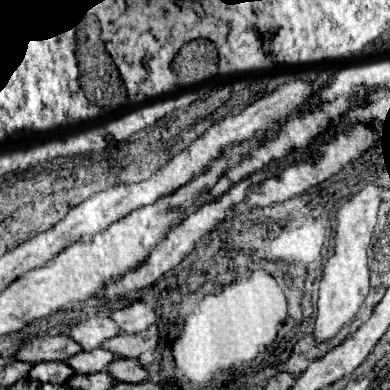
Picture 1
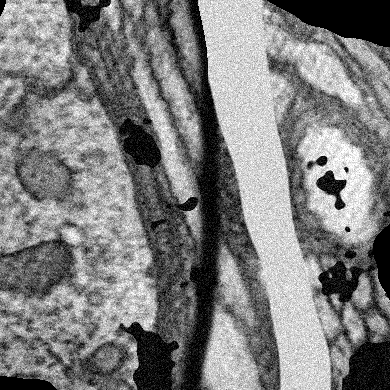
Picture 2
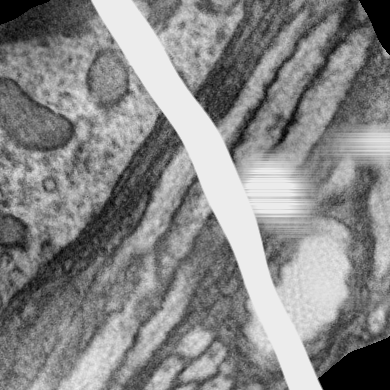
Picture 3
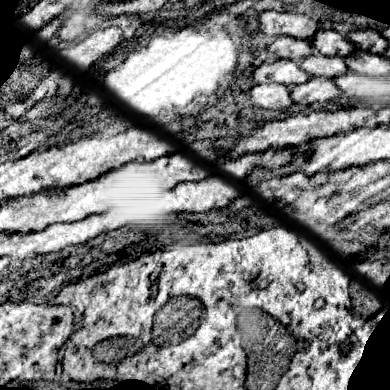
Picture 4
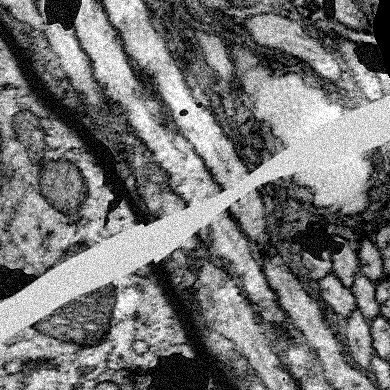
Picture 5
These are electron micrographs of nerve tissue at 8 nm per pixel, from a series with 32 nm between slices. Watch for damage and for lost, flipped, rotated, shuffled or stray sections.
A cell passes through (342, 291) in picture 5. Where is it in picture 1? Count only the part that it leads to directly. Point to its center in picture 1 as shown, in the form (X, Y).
(90, 334)

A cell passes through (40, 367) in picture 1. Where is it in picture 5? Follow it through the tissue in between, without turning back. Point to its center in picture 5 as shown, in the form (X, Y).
(384, 345)

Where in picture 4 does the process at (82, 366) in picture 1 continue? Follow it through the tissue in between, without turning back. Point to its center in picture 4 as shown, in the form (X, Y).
(327, 67)

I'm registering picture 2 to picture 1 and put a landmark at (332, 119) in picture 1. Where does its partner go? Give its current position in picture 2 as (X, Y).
(164, 47)

